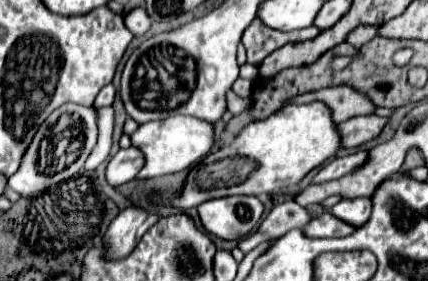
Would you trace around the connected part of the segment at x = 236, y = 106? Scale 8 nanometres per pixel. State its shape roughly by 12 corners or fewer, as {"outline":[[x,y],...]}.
{"outline":[[233,91],[227,95],[229,111],[241,115],[251,107],[251,97],[237,97]]}

